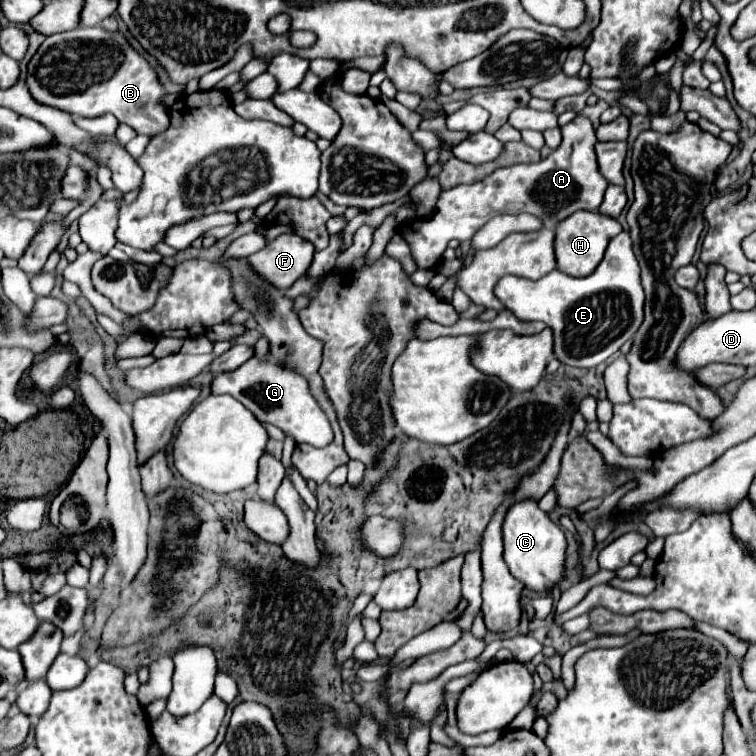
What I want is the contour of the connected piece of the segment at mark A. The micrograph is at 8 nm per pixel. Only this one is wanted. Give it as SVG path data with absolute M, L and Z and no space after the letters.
M577 115L561 131L561 145L539 163L501 167L479 183L457 185L449 191L443 191L439 195L435 213L429 219L417 219L409 225L403 225L399 233L409 243L419 269L433 269L441 261L451 239L471 241L473 235L497 215L531 213L551 227L579 209L595 211L601 205L609 183L597 169L597 157L593 149L597 137L593 123L587 117Z

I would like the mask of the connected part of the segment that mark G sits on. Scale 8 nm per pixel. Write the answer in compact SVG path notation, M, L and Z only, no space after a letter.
M253 357L235 371L221 373L213 379L211 385L215 395L227 393L241 401L261 423L271 423L279 427L283 433L293 437L295 443L307 443L313 447L327 447L333 439L333 429L323 413L321 405L309 391L307 379L297 375L297 371L273 361L273 359L259 359Z

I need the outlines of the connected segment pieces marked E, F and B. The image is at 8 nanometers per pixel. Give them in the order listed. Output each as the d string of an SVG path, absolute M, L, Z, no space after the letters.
M627 231L607 247L599 267L587 277L571 277L553 269L539 281L507 275L495 287L501 303L519 319L543 321L555 335L555 357L571 367L591 369L615 355L643 323L643 287L637 257Z
M287 233L269 241L265 249L249 257L253 269L269 279L275 287L287 289L303 277L313 261L315 247L311 241Z
M99 25L77 27L73 31L49 35L27 67L27 89L39 103L59 107L77 117L99 117L105 113L113 113L119 121L131 125L137 133L157 135L169 125L167 109L161 103L167 91L159 81L157 69L129 45L127 37L121 31L107 31Z

